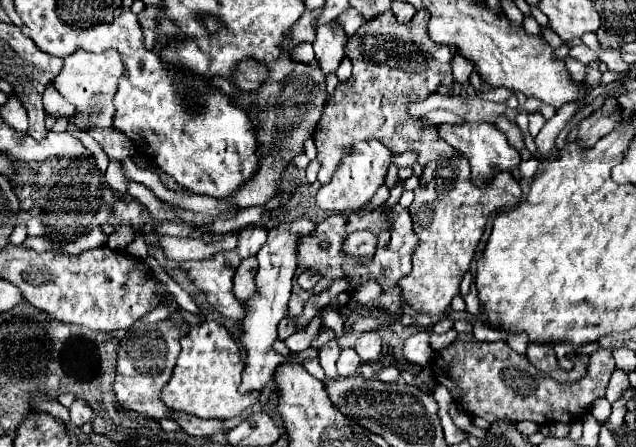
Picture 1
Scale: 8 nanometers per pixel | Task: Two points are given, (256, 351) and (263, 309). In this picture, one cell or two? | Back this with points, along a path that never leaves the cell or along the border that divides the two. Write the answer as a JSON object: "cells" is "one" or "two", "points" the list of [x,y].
{"cells":"one","points":[[263,330]]}

